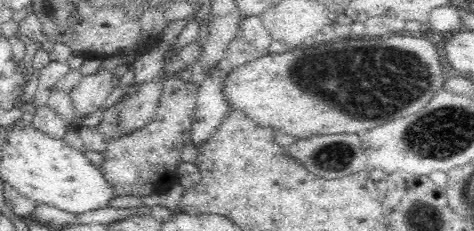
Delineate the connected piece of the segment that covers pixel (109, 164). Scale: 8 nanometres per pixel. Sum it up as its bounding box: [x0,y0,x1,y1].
[99,75,199,197]

